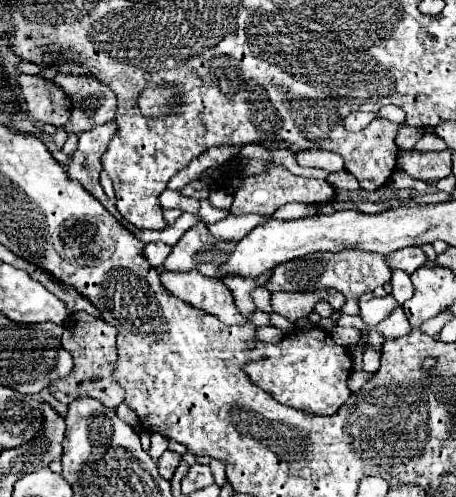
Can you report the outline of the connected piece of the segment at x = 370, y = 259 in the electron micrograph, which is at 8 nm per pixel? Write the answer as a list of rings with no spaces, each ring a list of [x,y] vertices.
[[[344,249],[340,253],[312,253],[308,257],[288,261],[278,265],[272,271],[272,279],[264,285],[268,291],[320,291],[320,289],[338,289],[346,295],[348,301],[356,303],[362,293],[374,291],[378,285],[386,285],[390,281],[390,269],[384,261],[384,255],[372,251]]]

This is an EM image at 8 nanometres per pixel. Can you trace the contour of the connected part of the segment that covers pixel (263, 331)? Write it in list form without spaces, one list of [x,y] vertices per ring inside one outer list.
[[[262,326],[257,328],[256,339],[267,343],[276,344],[284,337],[281,330],[272,326]]]

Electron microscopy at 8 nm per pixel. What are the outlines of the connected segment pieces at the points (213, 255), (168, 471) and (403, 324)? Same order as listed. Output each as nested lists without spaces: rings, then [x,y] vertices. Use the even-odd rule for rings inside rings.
[[[198,223],[180,237],[180,241],[172,247],[170,257],[164,261],[164,265],[158,271],[160,273],[198,271],[202,275],[214,277],[216,269],[228,259],[228,253],[232,249],[234,249],[234,243],[216,241],[208,233],[206,223]]]
[[[168,449],[168,451],[164,451],[164,453],[162,453],[162,457],[158,459],[158,471],[160,471],[160,475],[164,475],[164,479],[168,479],[168,481],[170,481],[180,461],[182,461],[182,455],[178,455],[178,453],[170,451],[170,449]]]
[[[396,305],[394,311],[388,315],[388,319],[384,319],[384,321],[380,323],[380,333],[382,333],[384,337],[392,337],[392,339],[402,337],[402,335],[408,335],[410,329],[412,329],[412,327],[410,327],[410,323],[408,323],[408,319],[406,319],[406,315],[404,315],[402,305]]]

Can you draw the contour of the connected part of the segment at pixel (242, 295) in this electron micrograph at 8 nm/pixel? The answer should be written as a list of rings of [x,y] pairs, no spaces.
[[[224,277],[222,281],[232,291],[238,311],[244,317],[250,317],[250,313],[256,309],[254,301],[252,301],[252,291],[256,289],[256,281],[254,279],[246,279],[246,277]]]

